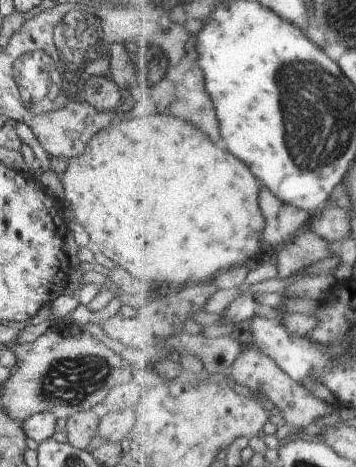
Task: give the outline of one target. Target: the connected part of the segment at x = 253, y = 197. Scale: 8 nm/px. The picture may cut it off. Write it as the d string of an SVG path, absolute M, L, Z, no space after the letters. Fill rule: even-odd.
M159 112L146 116L142 113L129 121L114 121L111 123L111 127L105 127L103 131L99 131L99 135L95 135L91 139L83 151L83 155L68 161L67 170L60 175L60 178L64 190L63 201L67 204L69 212L75 217L77 223L87 231L91 247L117 263L119 267L123 267L129 275L151 277L155 281L171 281L171 283L177 283L177 286L183 287L198 286L202 283L212 282L223 270L243 267L247 261L260 260L265 256L261 235L267 229L267 219L265 219L261 203L259 203L259 196L263 189L262 181L254 175L245 160L228 150L224 144L217 144L197 125L179 116Z

